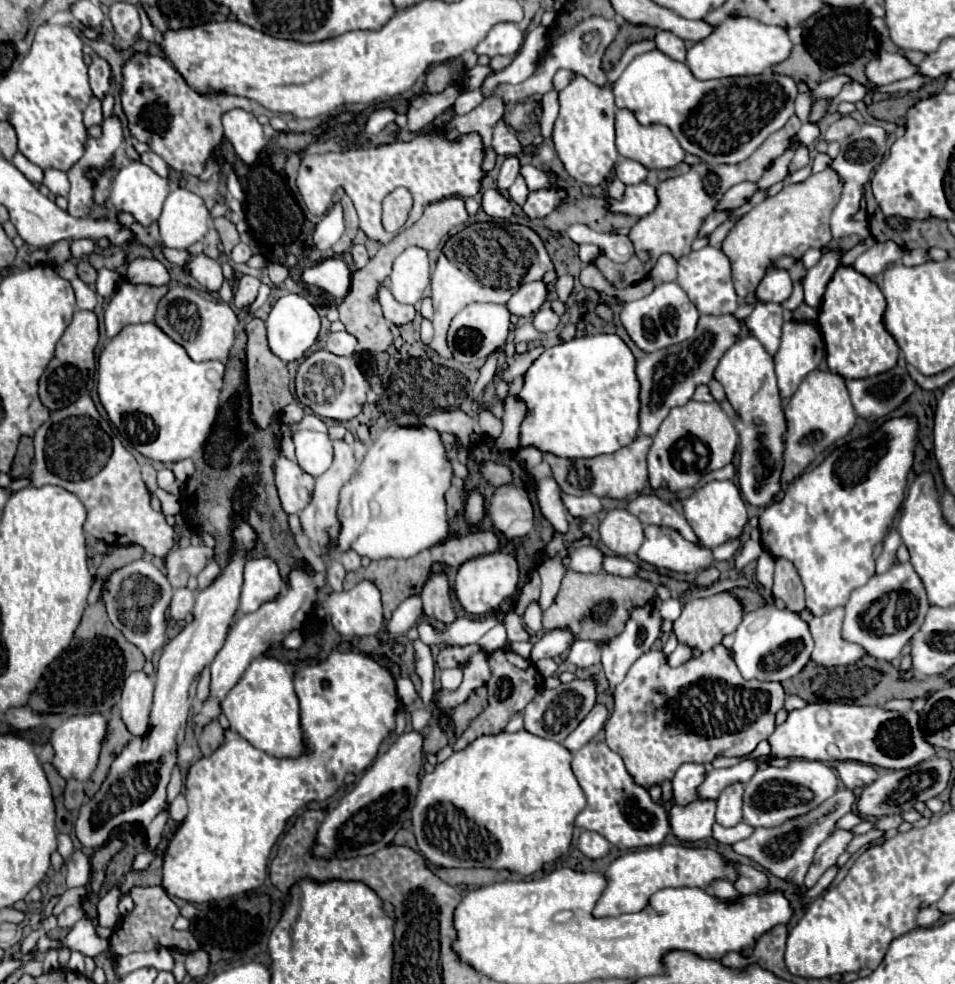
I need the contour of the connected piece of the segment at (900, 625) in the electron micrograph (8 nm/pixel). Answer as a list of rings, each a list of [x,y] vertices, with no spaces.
[[[897,562],[889,572],[875,574],[863,588],[851,594],[845,606],[843,638],[847,642],[859,644],[869,656],[891,662],[901,658],[903,648],[919,632],[927,610],[927,594],[923,592],[923,584],[917,572],[909,562]]]

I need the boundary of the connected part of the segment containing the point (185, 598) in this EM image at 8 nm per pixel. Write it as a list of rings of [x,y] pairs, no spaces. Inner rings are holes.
[[[189,588],[175,590],[173,602],[171,602],[171,608],[169,608],[171,618],[183,620],[193,610],[193,604],[195,604],[195,592],[193,590],[189,590]]]

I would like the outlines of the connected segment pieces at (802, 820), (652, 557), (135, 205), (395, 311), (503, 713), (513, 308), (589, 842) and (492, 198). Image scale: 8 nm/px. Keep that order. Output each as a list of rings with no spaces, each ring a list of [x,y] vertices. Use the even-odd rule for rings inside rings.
[[[847,786],[837,788],[837,792],[829,800],[825,800],[823,804],[819,804],[817,808],[813,808],[811,812],[807,812],[803,816],[789,818],[781,826],[755,828],[749,838],[735,842],[733,850],[737,854],[753,860],[761,868],[767,868],[771,874],[775,874],[783,880],[803,884],[803,878],[805,878],[805,874],[813,862],[815,850],[835,830],[837,820],[841,820],[845,814],[849,814],[855,804],[857,804],[857,796],[851,788],[847,788]]]
[[[653,524],[645,528],[645,542],[637,558],[673,572],[701,572],[713,562],[711,550],[685,540],[673,528]]]
[[[129,162],[117,172],[111,188],[111,202],[117,210],[129,212],[141,224],[159,218],[169,194],[169,182],[141,162]]]
[[[383,284],[379,286],[379,294],[377,296],[379,296],[377,300],[381,304],[381,310],[383,310],[383,316],[385,316],[387,322],[391,322],[395,326],[403,326],[403,324],[409,324],[415,318],[415,314],[417,314],[415,308],[399,304]]]
[[[505,650],[505,652],[493,652],[487,656],[487,662],[489,662],[489,668],[491,668],[491,678],[487,682],[487,690],[489,690],[489,704],[485,706],[485,710],[471,720],[469,728],[459,736],[459,740],[455,742],[455,750],[461,750],[465,748],[469,742],[473,742],[477,736],[481,734],[495,734],[495,732],[501,732],[505,730],[509,718],[523,710],[539,692],[539,678],[541,674],[537,672],[525,672],[531,662],[521,658],[519,654],[515,654],[513,650]]]
[[[543,280],[529,282],[529,284],[523,284],[523,288],[519,288],[519,292],[507,302],[507,308],[515,316],[531,316],[545,304],[547,296],[549,296],[549,290]]]
[[[583,830],[581,836],[579,836],[579,850],[591,858],[591,860],[597,860],[597,858],[603,858],[607,852],[609,852],[609,842],[597,834],[597,832],[587,832]]]
[[[497,190],[483,194],[483,210],[485,210],[485,214],[489,214],[491,218],[497,218],[497,220],[507,220],[513,216],[511,202],[505,196],[497,194]]]

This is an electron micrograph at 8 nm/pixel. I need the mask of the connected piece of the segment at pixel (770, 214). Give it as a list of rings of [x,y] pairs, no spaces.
[[[827,168],[819,174],[811,174],[805,182],[787,184],[777,196],[765,198],[751,212],[747,212],[723,240],[721,250],[731,260],[733,284],[739,298],[753,292],[765,276],[767,266],[779,256],[791,256],[799,260],[807,248],[825,248],[833,236],[829,230],[829,216],[839,202],[841,180]]]

